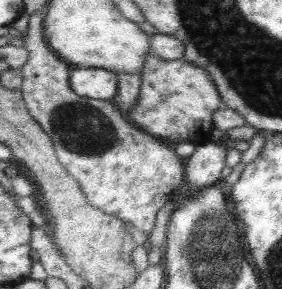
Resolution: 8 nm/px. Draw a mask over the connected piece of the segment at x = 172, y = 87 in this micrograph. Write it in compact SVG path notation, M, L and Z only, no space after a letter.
M148 56L138 75L141 78L139 95L135 105L125 112L129 122L168 146L177 142L201 146L210 140L214 128L212 114L222 107L222 102L205 70L183 59L169 61Z

